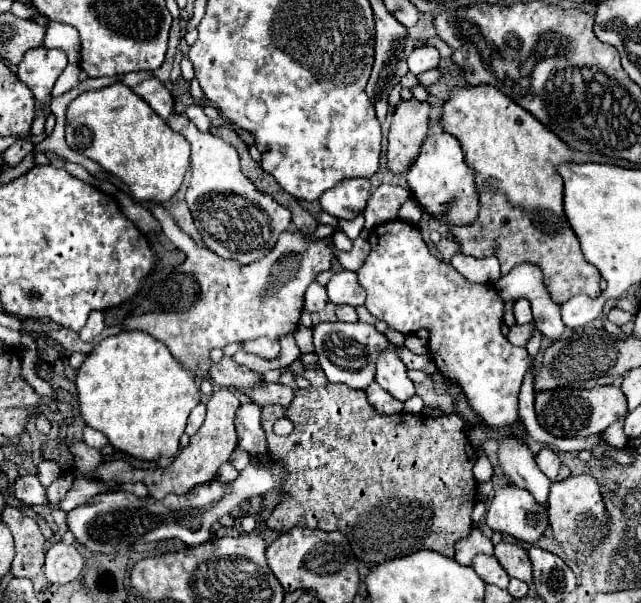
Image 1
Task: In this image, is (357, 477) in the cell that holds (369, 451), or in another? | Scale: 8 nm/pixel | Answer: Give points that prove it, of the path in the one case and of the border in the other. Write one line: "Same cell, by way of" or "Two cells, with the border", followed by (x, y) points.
Same cell, by way of (366, 467)

